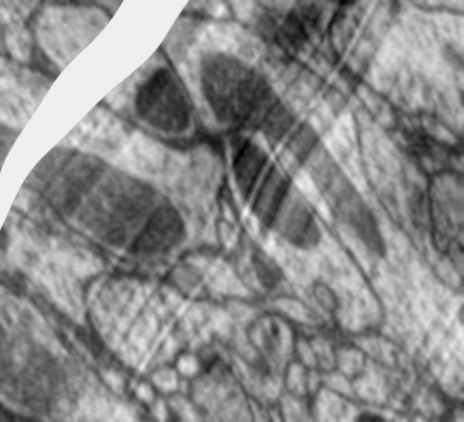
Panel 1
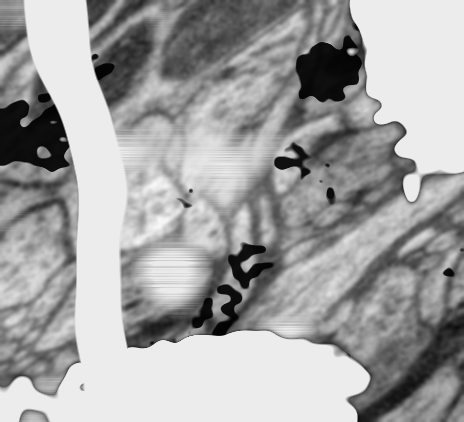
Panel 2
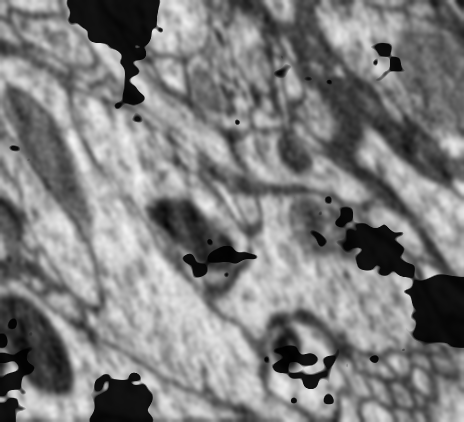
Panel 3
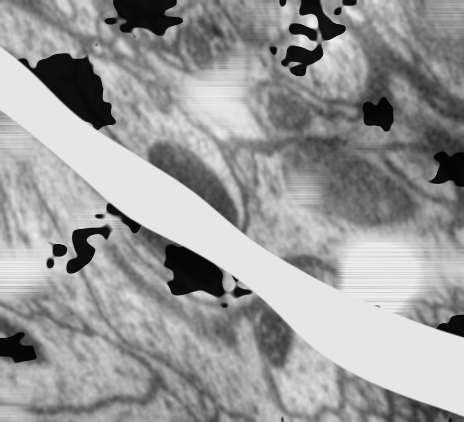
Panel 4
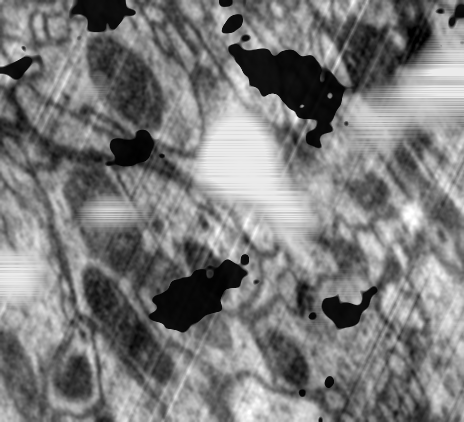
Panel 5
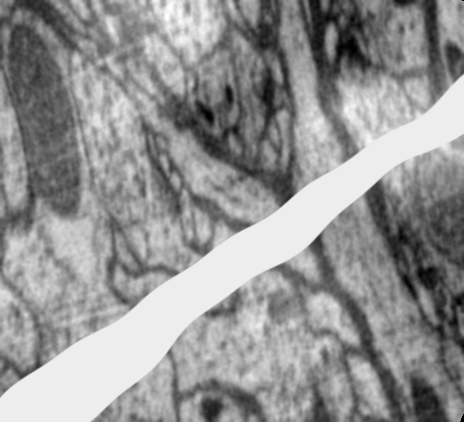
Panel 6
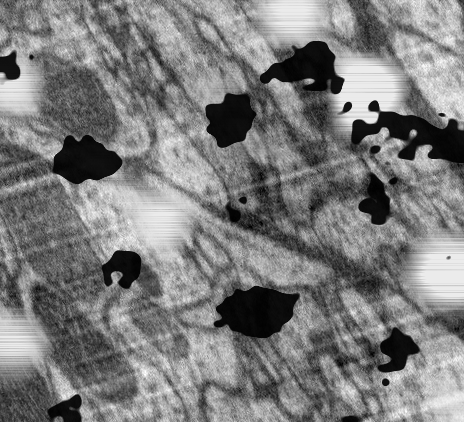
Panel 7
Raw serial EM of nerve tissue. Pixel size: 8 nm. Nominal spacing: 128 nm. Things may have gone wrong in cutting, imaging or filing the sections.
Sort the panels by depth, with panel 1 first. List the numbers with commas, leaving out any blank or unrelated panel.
1, 4, 3, 6, 2, 7, 5

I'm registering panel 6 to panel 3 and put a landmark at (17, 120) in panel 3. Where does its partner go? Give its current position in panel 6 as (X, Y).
(11, 48)

